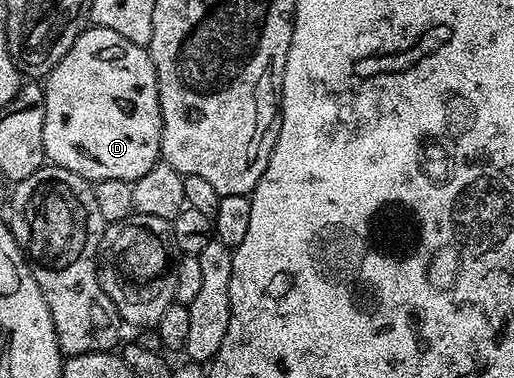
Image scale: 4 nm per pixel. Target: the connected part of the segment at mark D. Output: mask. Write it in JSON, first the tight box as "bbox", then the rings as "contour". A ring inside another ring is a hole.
{"bbox":[43,27,163,183],"contour":[[[98,27],[84,29],[73,47],[69,47],[67,54],[47,74],[43,98],[43,155],[50,164],[65,167],[65,171],[73,171],[92,183],[105,179],[125,179],[134,183],[160,160],[163,120],[155,64],[144,46],[121,39],[117,31]]]}

